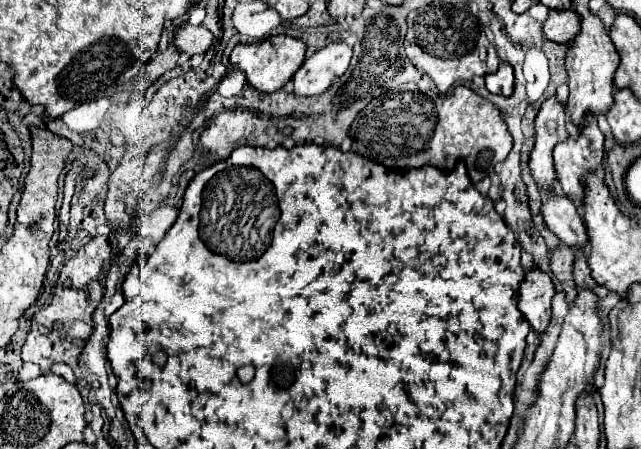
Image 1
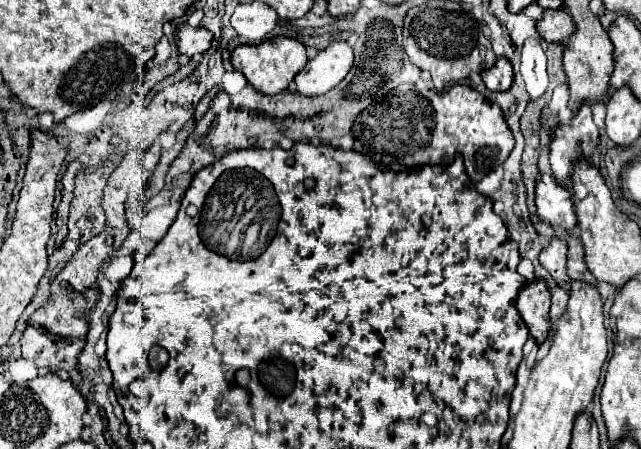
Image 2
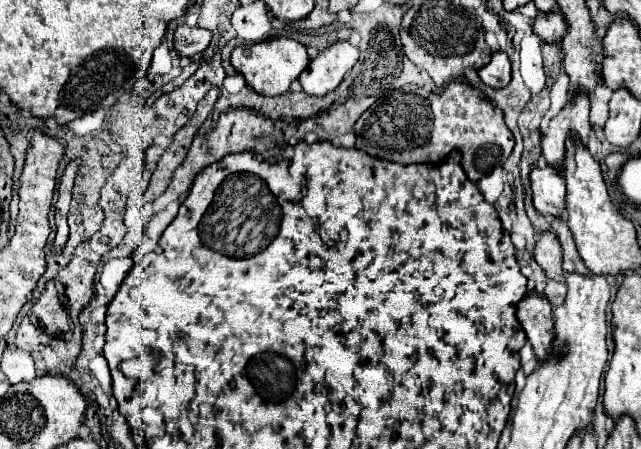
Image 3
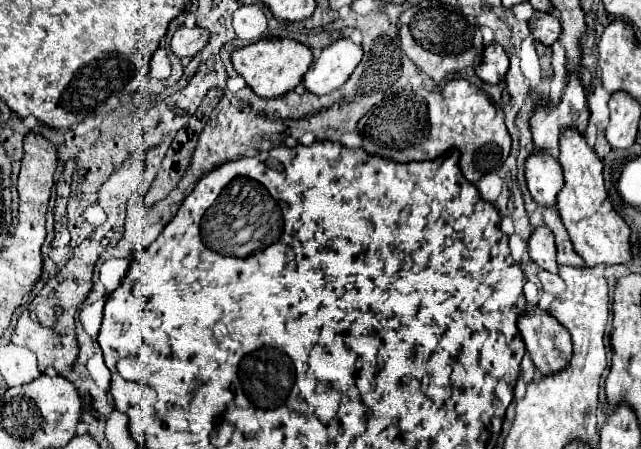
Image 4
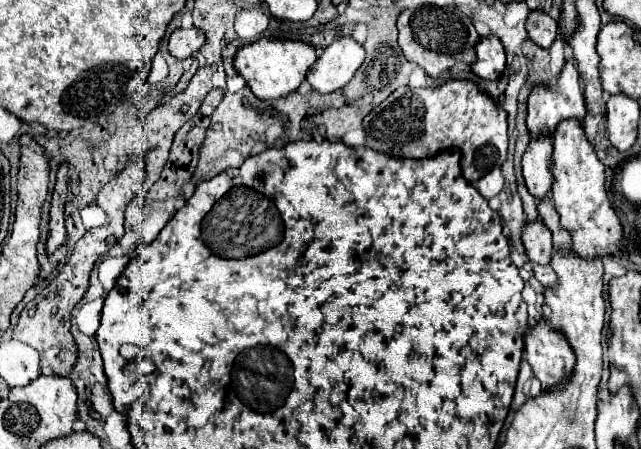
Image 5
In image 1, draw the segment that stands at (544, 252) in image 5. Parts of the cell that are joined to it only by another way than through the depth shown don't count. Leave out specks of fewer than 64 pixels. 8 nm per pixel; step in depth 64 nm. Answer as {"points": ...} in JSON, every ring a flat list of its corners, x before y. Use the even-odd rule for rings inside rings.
{"points":[[560,244,556,250,548,254,548,258,550,258,550,270,562,284,562,290,568,296,568,304,570,304,576,296,576,284,572,280,572,248]]}

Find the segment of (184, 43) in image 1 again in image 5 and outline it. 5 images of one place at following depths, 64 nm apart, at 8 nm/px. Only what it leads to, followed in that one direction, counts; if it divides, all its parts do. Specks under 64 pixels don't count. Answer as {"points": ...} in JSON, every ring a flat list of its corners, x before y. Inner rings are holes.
{"points":[[178,28,170,34,170,40,168,40,168,50,174,58,178,60,186,60,190,56,194,56,200,46,204,44,206,36,198,30,198,28,190,28,190,30,184,30,184,28]]}

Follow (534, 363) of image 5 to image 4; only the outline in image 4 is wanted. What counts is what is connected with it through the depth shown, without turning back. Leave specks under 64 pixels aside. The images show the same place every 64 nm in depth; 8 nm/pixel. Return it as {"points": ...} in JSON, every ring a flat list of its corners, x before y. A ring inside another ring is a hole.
{"points":[[530,306,518,320,520,334,526,344,530,360,542,376,564,370,572,358,572,342,568,332,548,312,538,306]]}

